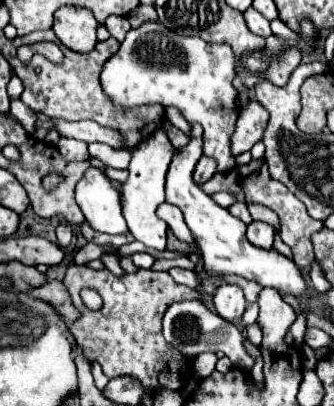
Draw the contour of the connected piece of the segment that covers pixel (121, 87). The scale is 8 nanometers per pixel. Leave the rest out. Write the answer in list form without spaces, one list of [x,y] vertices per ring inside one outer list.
[[[145,21],[145,25],[139,25],[137,29],[129,29],[119,51],[103,65],[101,87],[103,87],[103,93],[109,97],[109,101],[113,101],[113,107],[119,107],[119,109],[133,109],[141,105],[161,105],[163,109],[169,109],[169,107],[179,109],[179,113],[191,125],[199,123],[203,127],[203,153],[217,161],[219,173],[225,173],[237,165],[231,153],[231,135],[235,129],[235,121],[239,117],[239,111],[237,111],[239,93],[233,87],[233,79],[239,75],[239,69],[243,69],[245,75],[255,75],[263,79],[267,71],[271,69],[271,65],[291,47],[293,45],[285,43],[279,35],[271,35],[269,39],[265,39],[265,49],[257,53],[243,53],[241,59],[237,59],[233,49],[229,49],[229,45],[225,43],[207,43],[201,37],[181,37],[179,33],[173,33],[171,29],[165,29],[165,25],[161,25],[159,21]]]

